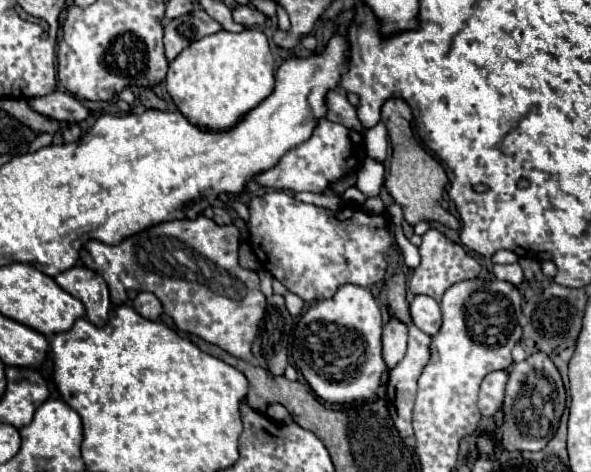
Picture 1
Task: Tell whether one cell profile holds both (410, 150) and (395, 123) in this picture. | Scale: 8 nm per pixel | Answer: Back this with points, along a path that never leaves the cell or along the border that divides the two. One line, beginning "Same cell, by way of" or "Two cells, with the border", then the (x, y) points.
Same cell, by way of (402, 137)

